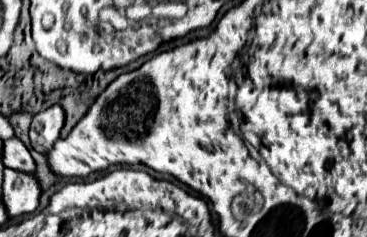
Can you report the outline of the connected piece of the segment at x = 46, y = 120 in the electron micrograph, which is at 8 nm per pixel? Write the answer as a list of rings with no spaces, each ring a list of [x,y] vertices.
[[[51,106],[49,110],[35,114],[31,128],[29,128],[29,140],[31,144],[43,152],[49,152],[59,138],[59,130],[63,128],[63,114],[61,106]]]

